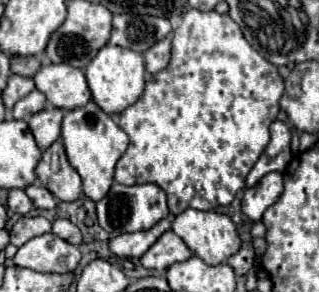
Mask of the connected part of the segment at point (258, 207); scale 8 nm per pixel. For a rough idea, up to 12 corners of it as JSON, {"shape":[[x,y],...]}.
{"shape":[[269,172],[245,188],[241,212],[259,222],[283,192],[283,174]]}

